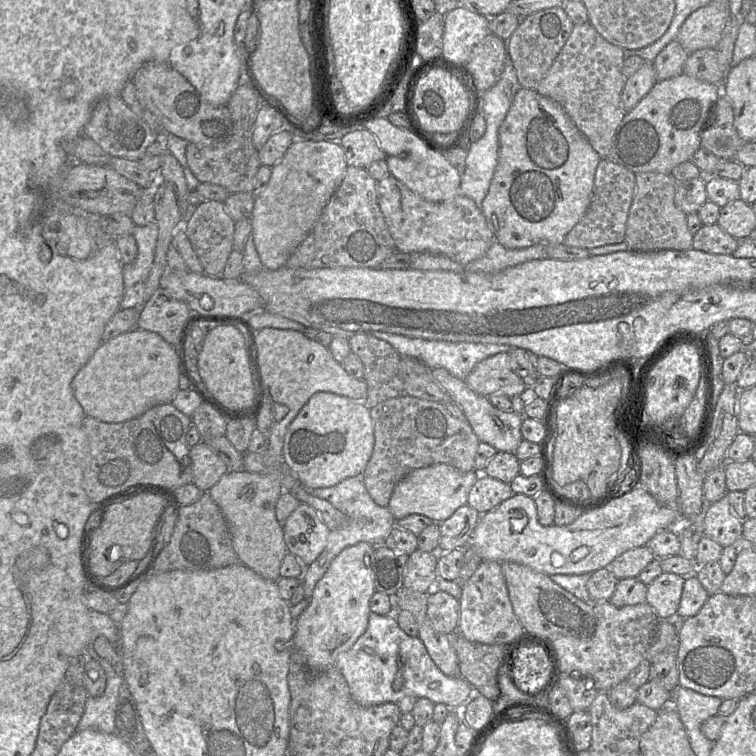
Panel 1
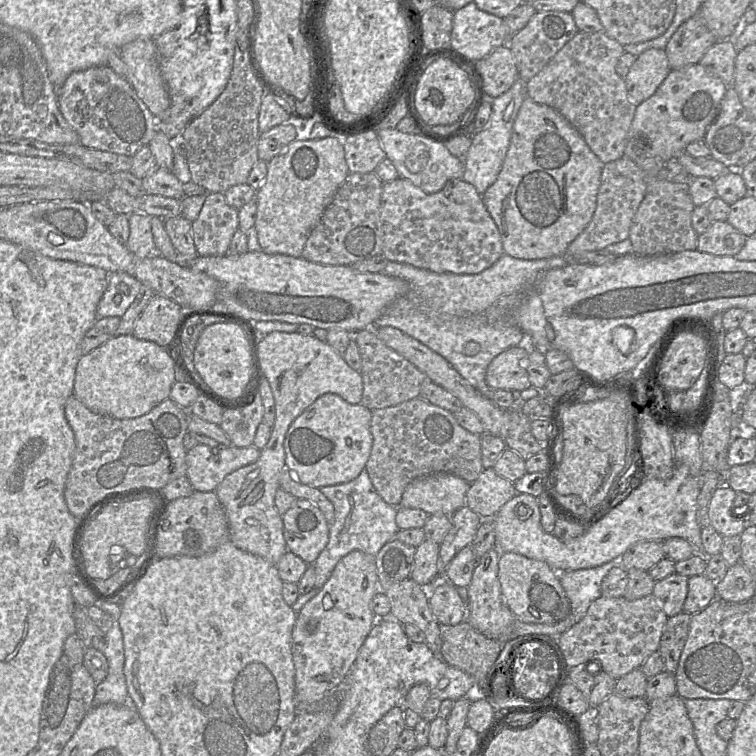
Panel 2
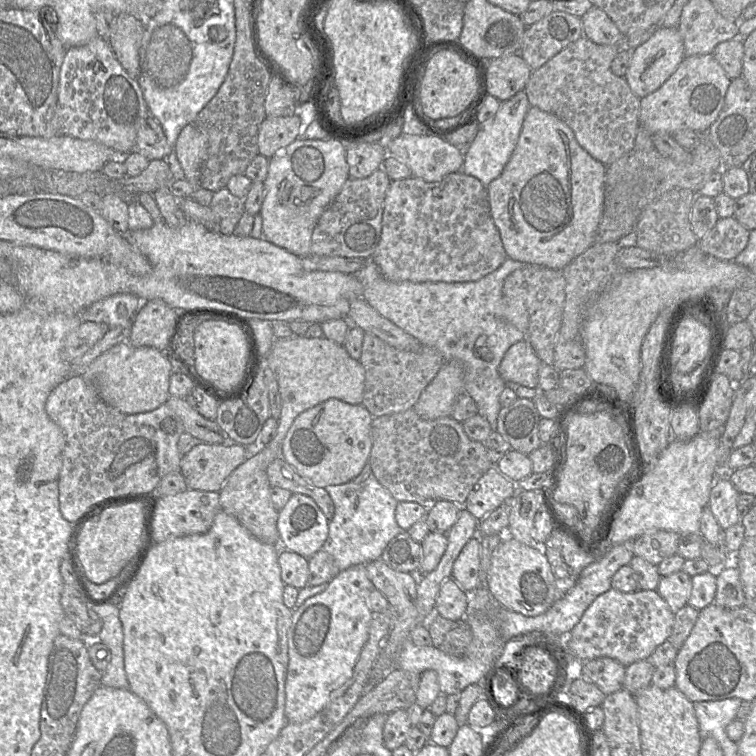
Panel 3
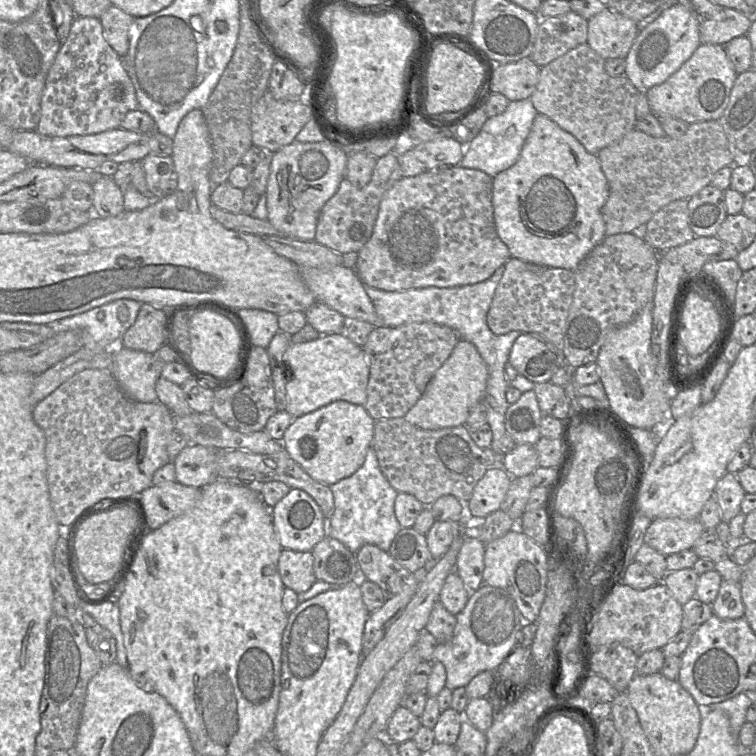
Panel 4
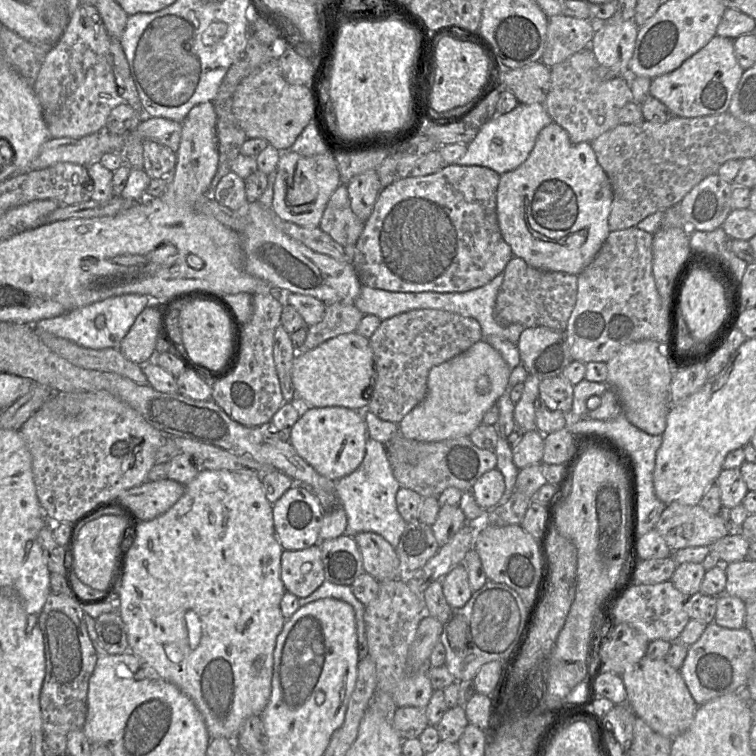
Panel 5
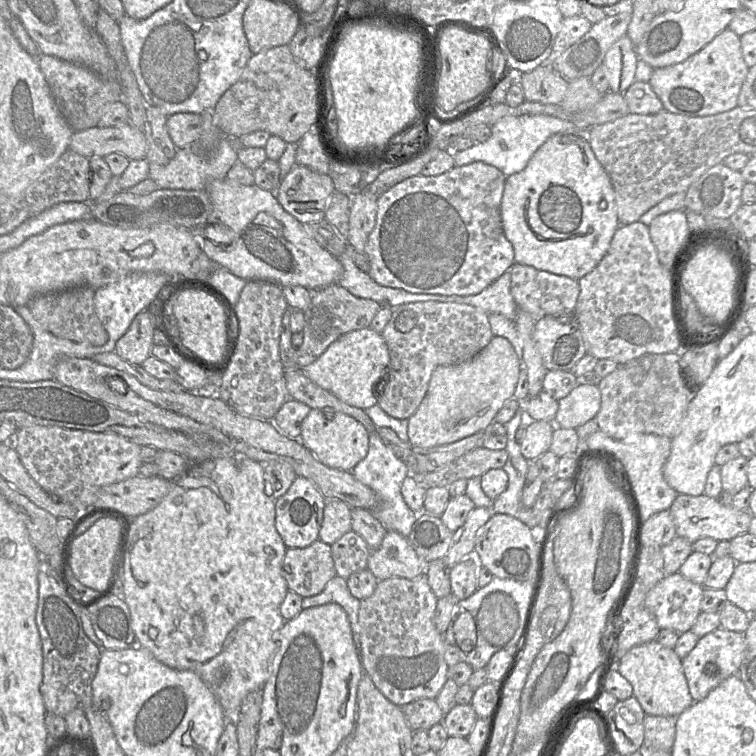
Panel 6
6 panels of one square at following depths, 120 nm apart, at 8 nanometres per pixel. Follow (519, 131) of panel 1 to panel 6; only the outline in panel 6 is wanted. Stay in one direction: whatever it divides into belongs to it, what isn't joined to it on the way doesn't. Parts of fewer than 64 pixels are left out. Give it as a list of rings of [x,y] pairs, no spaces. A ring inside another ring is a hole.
[[[564,131],[550,136],[522,171],[507,176],[500,214],[504,234],[514,248],[515,263],[575,280],[598,265],[620,226],[611,179],[595,156],[585,131]]]

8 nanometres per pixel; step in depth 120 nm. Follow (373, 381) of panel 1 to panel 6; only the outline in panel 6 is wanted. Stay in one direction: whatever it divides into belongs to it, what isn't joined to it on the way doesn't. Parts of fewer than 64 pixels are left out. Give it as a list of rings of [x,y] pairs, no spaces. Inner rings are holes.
[[[411,302],[394,308],[381,332],[390,362],[385,382],[379,381],[374,387],[377,404],[394,418],[410,418],[424,399],[436,367],[468,361],[489,344],[494,335],[488,315],[479,308],[456,302]]]

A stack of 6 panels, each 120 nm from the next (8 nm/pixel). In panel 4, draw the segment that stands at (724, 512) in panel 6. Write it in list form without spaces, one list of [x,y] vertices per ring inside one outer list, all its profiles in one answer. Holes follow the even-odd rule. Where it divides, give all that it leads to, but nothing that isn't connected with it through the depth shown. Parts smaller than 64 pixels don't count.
[[[656,518],[645,532],[644,543],[668,556],[691,549],[704,532],[698,518]]]

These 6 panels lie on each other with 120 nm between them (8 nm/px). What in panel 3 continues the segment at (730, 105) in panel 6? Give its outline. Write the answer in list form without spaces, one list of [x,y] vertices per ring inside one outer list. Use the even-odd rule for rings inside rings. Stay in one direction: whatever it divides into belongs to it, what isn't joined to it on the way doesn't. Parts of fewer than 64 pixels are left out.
[[[712,54],[685,57],[662,86],[640,99],[640,126],[651,135],[672,135],[682,129],[707,132],[723,108],[730,82],[731,79]]]

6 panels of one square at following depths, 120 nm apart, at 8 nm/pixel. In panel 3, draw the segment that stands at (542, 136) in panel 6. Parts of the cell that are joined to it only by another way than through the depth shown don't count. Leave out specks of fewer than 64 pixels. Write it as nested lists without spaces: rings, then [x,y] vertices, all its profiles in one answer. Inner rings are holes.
[[[524,90],[512,98],[503,101],[496,114],[487,121],[480,123],[480,129],[467,153],[464,155],[462,170],[465,174],[476,177],[485,186],[497,178],[508,162],[520,135],[525,115],[530,108]]]

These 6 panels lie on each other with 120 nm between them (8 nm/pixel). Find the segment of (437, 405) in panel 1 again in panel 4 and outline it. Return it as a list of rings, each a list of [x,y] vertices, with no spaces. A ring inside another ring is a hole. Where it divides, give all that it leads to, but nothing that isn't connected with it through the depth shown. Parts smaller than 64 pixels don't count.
[[[404,417],[375,421],[372,448],[392,487],[398,493],[415,496],[426,507],[444,495],[453,495],[466,504],[477,482],[489,468],[498,464],[498,455],[491,447],[477,446],[466,425],[424,430],[410,424]]]

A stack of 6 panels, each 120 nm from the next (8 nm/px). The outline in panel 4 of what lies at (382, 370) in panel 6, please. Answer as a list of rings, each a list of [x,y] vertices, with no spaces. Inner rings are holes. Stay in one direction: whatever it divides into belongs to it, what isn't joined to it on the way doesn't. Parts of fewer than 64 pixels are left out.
[[[345,333],[321,335],[316,340],[305,343],[291,343],[284,354],[284,362],[285,369],[288,368],[287,407],[285,410],[293,418],[313,412],[337,400],[365,405],[370,374],[368,359],[363,348],[355,344]]]

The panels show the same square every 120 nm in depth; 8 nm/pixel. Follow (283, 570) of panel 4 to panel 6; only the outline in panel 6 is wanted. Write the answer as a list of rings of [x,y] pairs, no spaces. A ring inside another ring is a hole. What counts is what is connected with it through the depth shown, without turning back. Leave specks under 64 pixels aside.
[[[317,539],[305,548],[286,549],[282,576],[288,590],[301,598],[321,593],[335,575],[331,545]]]

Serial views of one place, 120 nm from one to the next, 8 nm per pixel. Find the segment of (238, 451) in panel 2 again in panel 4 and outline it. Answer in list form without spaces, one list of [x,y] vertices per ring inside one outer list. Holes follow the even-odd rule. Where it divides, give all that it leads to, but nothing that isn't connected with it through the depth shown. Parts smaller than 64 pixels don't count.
[[[189,444],[173,459],[176,482],[202,488],[217,477],[217,449]]]

